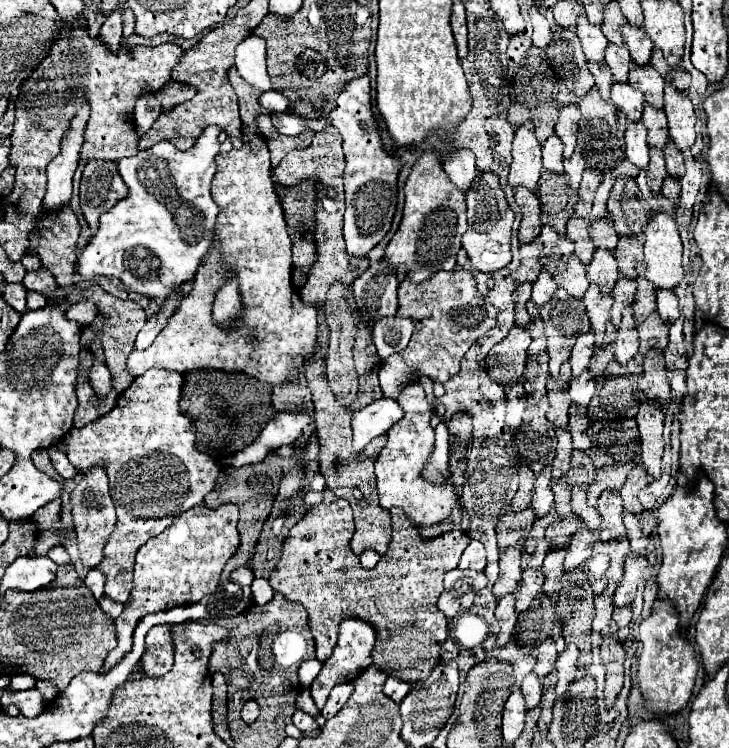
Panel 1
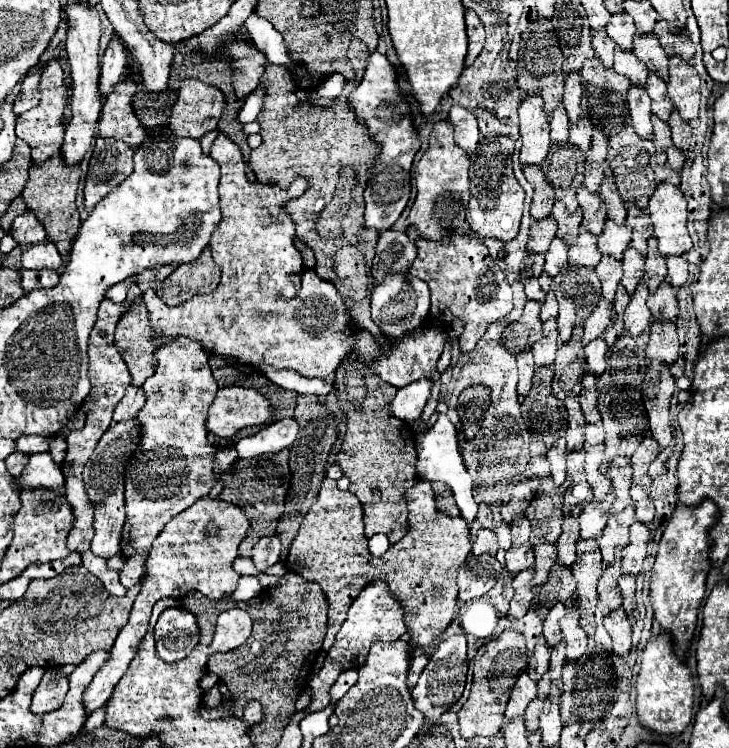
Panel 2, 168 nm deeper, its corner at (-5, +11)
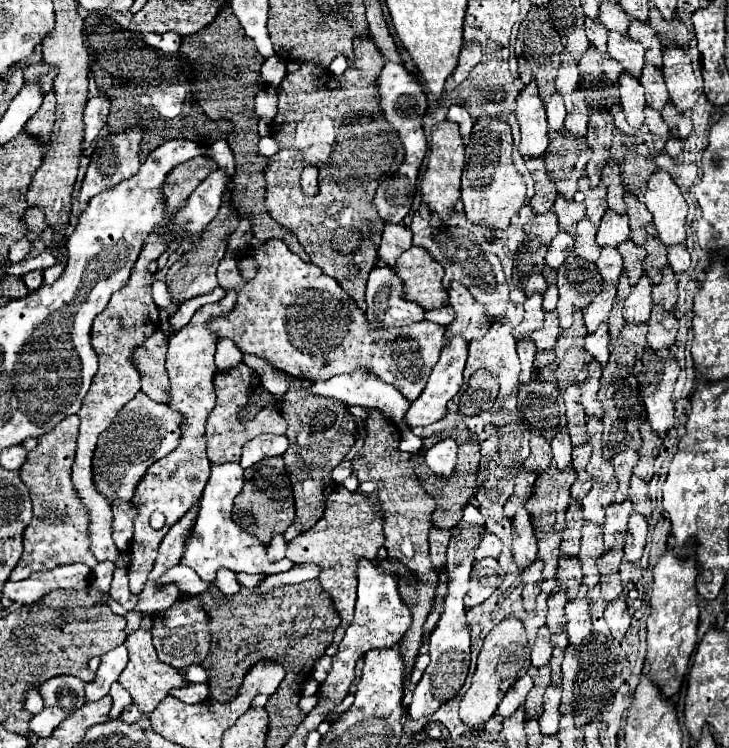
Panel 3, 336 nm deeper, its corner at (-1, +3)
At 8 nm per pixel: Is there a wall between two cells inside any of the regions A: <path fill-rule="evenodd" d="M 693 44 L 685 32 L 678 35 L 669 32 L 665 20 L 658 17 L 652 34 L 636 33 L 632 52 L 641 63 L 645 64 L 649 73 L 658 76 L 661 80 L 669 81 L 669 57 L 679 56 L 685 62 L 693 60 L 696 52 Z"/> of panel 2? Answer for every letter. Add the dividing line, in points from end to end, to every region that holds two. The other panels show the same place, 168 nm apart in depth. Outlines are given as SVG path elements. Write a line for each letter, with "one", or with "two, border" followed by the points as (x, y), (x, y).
A: two, border (651, 34), (656, 38), (668, 57)

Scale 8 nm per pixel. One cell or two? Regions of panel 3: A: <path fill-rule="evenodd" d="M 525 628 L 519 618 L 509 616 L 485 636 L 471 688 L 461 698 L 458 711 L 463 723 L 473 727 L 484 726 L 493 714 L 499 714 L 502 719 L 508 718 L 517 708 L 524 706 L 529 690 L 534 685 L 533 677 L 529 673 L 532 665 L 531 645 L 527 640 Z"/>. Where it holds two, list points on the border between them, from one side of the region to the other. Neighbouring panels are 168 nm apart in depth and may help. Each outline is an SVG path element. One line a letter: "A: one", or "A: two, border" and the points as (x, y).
A: two, border (528, 672), (522, 674), (506, 690), (496, 706), (496, 712)

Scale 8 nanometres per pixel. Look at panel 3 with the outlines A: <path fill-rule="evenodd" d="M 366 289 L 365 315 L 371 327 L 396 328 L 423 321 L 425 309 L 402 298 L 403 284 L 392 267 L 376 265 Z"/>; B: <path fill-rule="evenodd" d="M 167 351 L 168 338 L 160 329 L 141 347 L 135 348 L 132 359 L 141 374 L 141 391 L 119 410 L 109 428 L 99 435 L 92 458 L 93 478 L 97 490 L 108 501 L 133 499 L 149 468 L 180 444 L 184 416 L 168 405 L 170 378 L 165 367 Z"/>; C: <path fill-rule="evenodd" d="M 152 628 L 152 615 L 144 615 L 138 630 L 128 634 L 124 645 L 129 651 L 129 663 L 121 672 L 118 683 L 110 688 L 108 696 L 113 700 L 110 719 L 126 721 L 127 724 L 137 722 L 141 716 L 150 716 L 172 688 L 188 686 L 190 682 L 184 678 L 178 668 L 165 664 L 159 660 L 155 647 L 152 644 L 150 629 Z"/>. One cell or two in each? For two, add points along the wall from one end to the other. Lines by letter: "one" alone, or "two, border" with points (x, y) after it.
A: one
B: two, border (141, 391), (156, 401), (167, 403)
C: two, border (118, 683), (130, 693), (131, 697), (131, 701), (120, 712), (119, 717)

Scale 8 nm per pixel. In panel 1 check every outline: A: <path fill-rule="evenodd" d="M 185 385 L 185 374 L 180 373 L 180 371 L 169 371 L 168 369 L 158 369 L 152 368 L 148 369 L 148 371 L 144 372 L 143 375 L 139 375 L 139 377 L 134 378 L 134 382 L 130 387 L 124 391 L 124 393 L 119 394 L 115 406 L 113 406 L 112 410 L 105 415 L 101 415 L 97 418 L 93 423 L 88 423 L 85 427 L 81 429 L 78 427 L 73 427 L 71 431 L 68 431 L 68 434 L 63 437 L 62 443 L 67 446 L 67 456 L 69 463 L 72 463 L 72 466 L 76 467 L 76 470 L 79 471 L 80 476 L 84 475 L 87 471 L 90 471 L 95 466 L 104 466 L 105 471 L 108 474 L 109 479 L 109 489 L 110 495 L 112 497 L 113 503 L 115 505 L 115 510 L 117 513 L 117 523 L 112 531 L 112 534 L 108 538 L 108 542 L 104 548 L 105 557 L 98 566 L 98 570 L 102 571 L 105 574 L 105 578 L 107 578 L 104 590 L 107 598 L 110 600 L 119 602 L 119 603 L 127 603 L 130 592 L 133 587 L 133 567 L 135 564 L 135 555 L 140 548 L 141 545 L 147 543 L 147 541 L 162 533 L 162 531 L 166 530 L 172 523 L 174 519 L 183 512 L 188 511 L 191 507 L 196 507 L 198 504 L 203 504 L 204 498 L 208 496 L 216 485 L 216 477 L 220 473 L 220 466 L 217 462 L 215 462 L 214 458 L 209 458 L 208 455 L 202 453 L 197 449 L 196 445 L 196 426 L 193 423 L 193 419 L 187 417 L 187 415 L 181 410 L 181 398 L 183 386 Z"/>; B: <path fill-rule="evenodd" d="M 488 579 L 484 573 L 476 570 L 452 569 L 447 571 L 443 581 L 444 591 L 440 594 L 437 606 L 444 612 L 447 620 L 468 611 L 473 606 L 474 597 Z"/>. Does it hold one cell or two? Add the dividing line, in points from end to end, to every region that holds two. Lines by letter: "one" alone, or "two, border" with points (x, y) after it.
A: one
B: one

